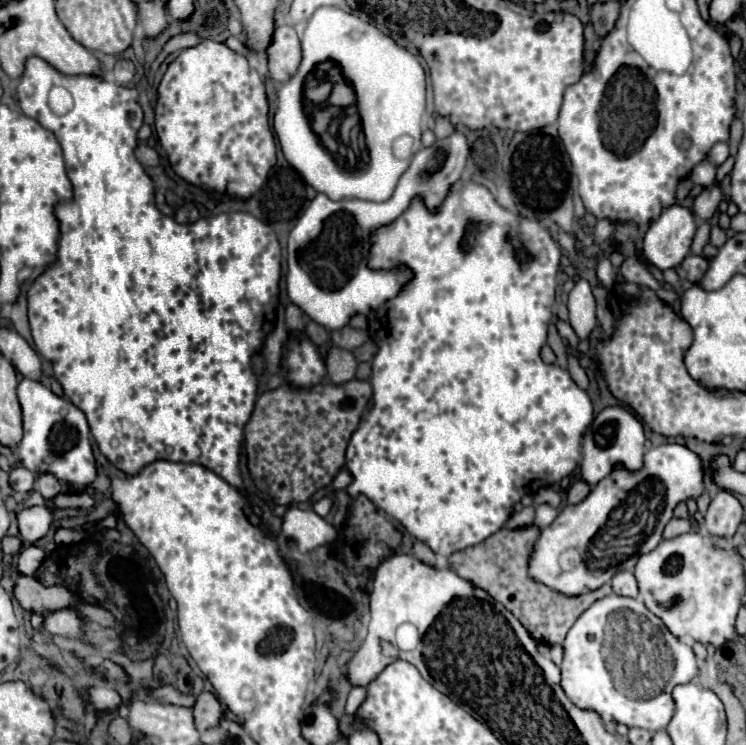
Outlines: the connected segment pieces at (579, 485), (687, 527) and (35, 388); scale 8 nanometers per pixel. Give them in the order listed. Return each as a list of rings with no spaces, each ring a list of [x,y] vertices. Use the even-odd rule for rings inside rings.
[[[578,480],[578,482],[574,482],[574,484],[570,486],[570,490],[568,490],[568,502],[570,502],[570,504],[578,504],[580,500],[584,500],[584,498],[588,496],[588,492],[590,492],[588,482]]]
[[[672,518],[664,530],[664,538],[672,538],[672,536],[680,536],[684,532],[692,530],[692,522],[688,518]]]
[[[24,378],[18,384],[18,400],[24,412],[24,438],[16,450],[22,464],[38,472],[52,472],[58,480],[72,484],[76,490],[90,484],[96,478],[96,462],[84,412],[80,412],[68,398],[54,394],[40,380],[32,378]]]

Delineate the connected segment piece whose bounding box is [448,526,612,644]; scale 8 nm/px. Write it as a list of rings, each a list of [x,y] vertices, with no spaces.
[[[526,526],[518,530],[502,528],[500,532],[488,536],[488,540],[452,554],[448,562],[460,578],[472,582],[474,586],[480,586],[492,598],[502,602],[524,624],[524,628],[530,632],[534,640],[546,642],[546,644],[562,644],[570,626],[578,620],[578,616],[596,600],[612,594],[612,588],[610,584],[604,584],[592,592],[566,596],[562,592],[548,588],[546,584],[536,582],[528,574],[528,562],[538,538],[540,538],[540,528],[536,526]]]

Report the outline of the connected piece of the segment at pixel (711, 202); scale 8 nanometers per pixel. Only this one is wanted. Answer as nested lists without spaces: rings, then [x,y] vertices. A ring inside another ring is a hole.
[[[716,182],[716,184],[704,188],[704,190],[696,196],[692,210],[696,212],[698,218],[708,220],[708,218],[714,216],[716,208],[718,208],[718,204],[720,204],[722,200],[724,200],[724,188],[722,188],[720,182]]]

